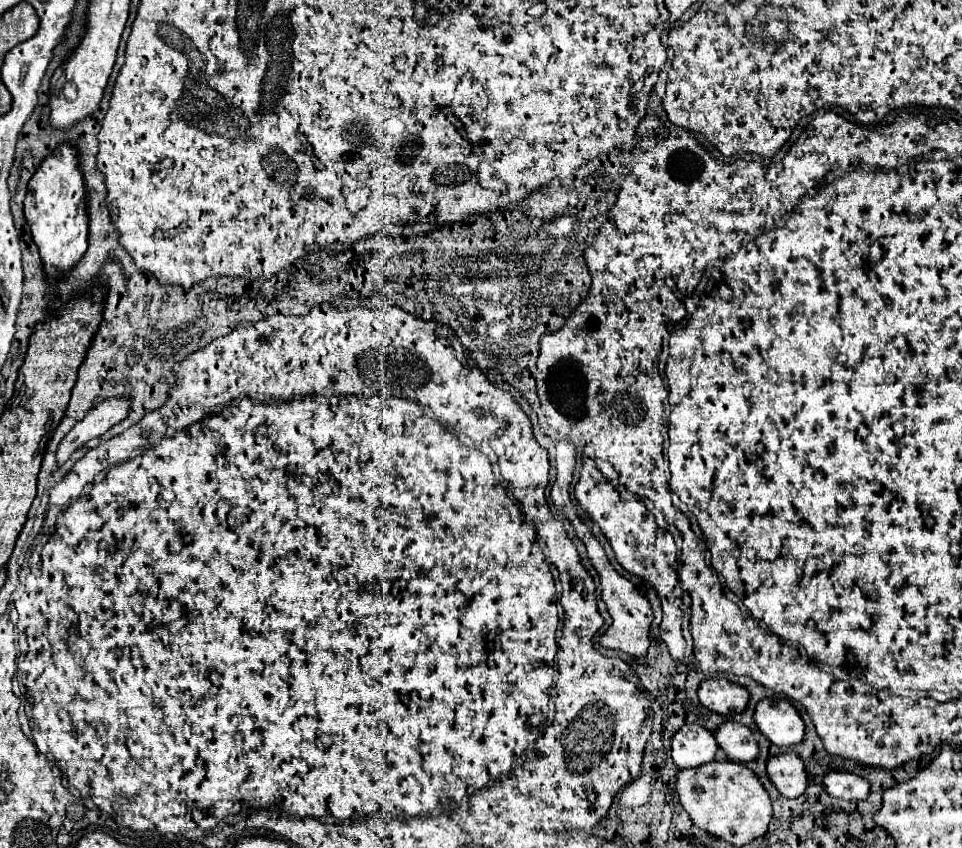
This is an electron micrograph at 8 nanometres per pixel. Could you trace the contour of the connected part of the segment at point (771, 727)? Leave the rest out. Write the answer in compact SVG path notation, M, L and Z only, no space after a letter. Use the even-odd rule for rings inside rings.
M763 699L757 703L753 721L759 731L777 747L791 747L801 743L805 723L797 709L785 699Z

